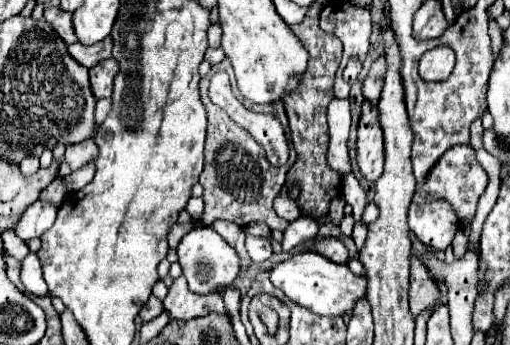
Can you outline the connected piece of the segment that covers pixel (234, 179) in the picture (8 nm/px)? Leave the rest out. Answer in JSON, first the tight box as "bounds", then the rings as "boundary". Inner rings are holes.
{"bounds":[200,57,296,231],"boundary":[[[225,57],[218,65],[212,66],[208,77],[204,77],[200,81],[200,97],[202,97],[202,103],[204,103],[206,113],[208,113],[208,133],[206,133],[206,145],[204,145],[204,171],[200,175],[200,183],[204,187],[202,197],[204,197],[204,203],[206,203],[202,223],[210,225],[214,219],[224,219],[224,221],[238,223],[240,227],[246,227],[250,223],[262,221],[262,223],[268,223],[270,229],[284,231],[288,223],[276,215],[276,211],[272,209],[272,201],[280,193],[280,189],[282,189],[282,185],[286,181],[286,173],[288,173],[288,169],[292,167],[292,163],[296,159],[296,153],[294,153],[294,149],[292,149],[292,153],[290,150],[290,161],[284,167],[272,167],[268,163],[268,159],[266,159],[264,149],[250,137],[250,133],[246,129],[242,129],[238,123],[234,123],[232,119],[228,119],[228,115],[224,113],[224,109],[216,107],[210,101],[210,97],[208,97],[210,77],[220,70],[224,70],[229,74],[235,95],[246,105],[246,109],[274,115],[282,123],[289,147],[292,145],[288,117],[286,117],[282,101],[268,103],[268,105],[256,105],[256,103],[240,97],[241,94],[237,86],[234,70],[228,58]]]}

